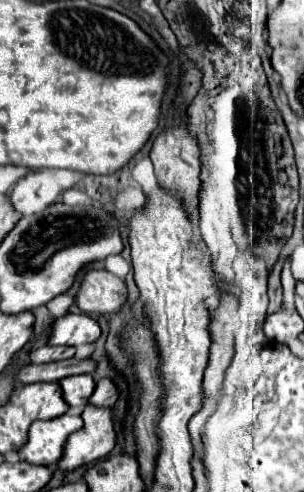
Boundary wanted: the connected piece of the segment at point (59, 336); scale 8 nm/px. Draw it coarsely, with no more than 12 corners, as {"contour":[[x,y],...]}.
{"contour":[[87,314],[55,320],[49,344],[95,342],[101,328]]}

